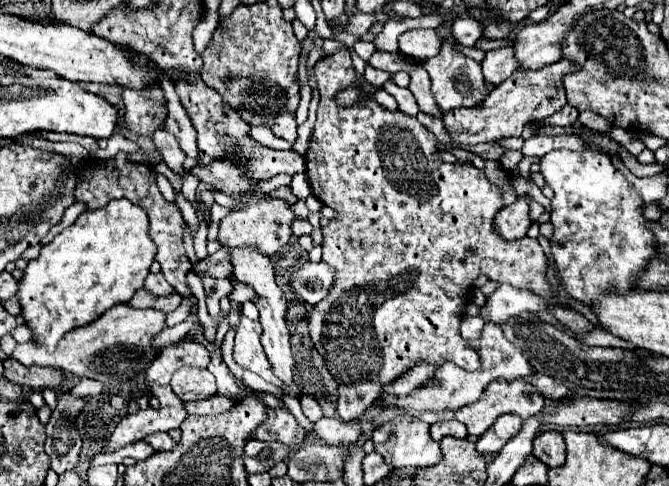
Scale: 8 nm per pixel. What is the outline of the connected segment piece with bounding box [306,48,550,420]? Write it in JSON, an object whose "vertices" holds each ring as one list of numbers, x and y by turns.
{"vertices":[[348,48,336,50,332,56,324,56,316,62,314,66,316,80,318,80,318,90,320,90,320,104,318,104,318,118,314,126,314,136,310,140,310,148,306,152,306,176,312,184,314,196,336,210,336,218,328,222,328,226,322,228,322,262,328,266,336,268,336,284,332,284,332,290,328,290,328,296,320,300,312,308,312,316,308,316,308,330,312,336,312,342,320,356,324,358,330,374,338,382,338,416,342,420,354,420,358,418,368,406,380,396,384,386,388,386,396,376,402,376,404,372,412,370,416,364,438,364,438,362,454,362,464,370,476,370,480,368,480,356,472,346,466,344,466,340,460,336,460,320,466,308,466,300,472,294,472,280,479,275,486,275,490,280,498,280,500,284,512,284,516,288,530,288,530,292,536,292,538,296,544,296,544,300,550,300,550,284,548,284,548,260,540,248,538,240,534,238,520,238,516,242,504,242,496,232,494,232,494,214,504,206,502,204,502,194,500,188,484,176,482,170,476,166,460,166,460,164,444,164,438,158,438,146,436,138,432,132,428,132,416,118,410,118,402,112,390,112,378,102,372,102,372,98,362,96,358,106,352,108,338,108,334,104,334,94,350,84,356,82,356,72,352,68,352,58]]}

